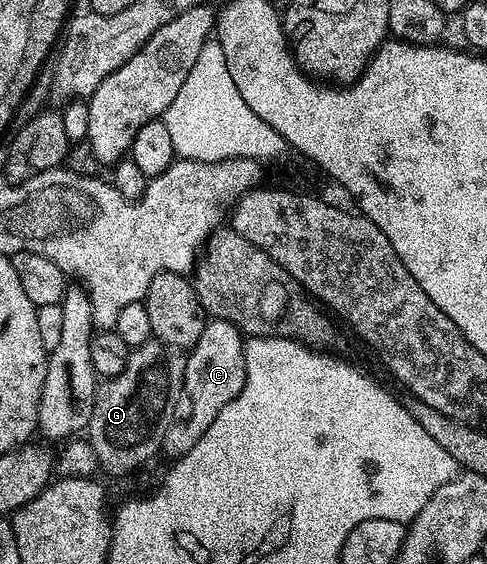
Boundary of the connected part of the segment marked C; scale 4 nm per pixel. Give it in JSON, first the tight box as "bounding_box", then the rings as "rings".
{"bounding_box":[161,319,245,461],"rings":[[[211,319],[205,325],[197,345],[186,352],[185,377],[183,378],[183,394],[185,405],[175,408],[169,421],[169,429],[165,429],[165,437],[161,448],[168,460],[174,461],[180,455],[189,453],[197,441],[201,441],[205,429],[213,425],[213,420],[233,397],[237,397],[245,381],[245,339],[241,332],[227,320]]]}

